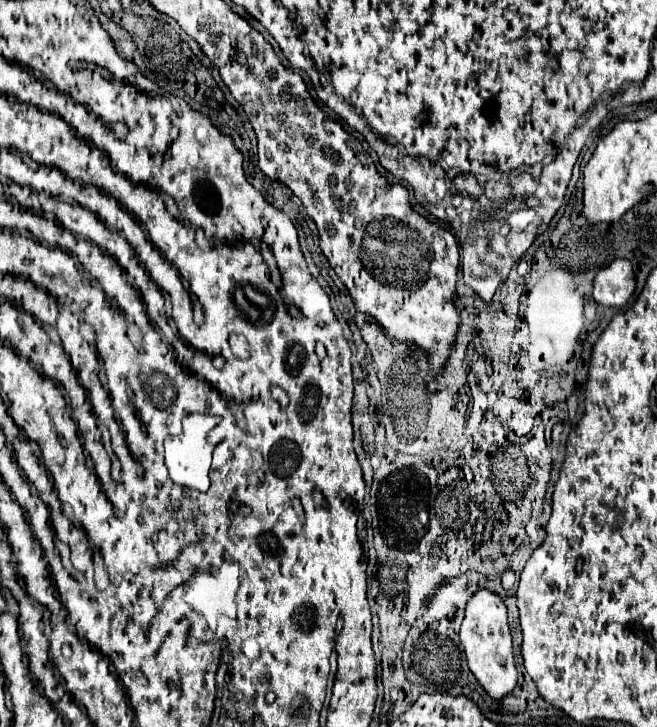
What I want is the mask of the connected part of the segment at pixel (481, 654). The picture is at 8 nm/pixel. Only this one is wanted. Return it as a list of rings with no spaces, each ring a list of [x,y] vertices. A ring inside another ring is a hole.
[[[481,589],[467,601],[465,617],[461,623],[461,645],[469,671],[475,675],[475,679],[481,683],[481,687],[491,699],[499,701],[515,689],[519,673],[515,667],[511,629],[507,623],[507,607],[497,593]]]

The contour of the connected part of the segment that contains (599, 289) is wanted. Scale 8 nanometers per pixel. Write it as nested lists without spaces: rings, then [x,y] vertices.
[[[615,259],[593,281],[593,299],[607,307],[625,307],[635,291],[635,273],[627,259]]]

